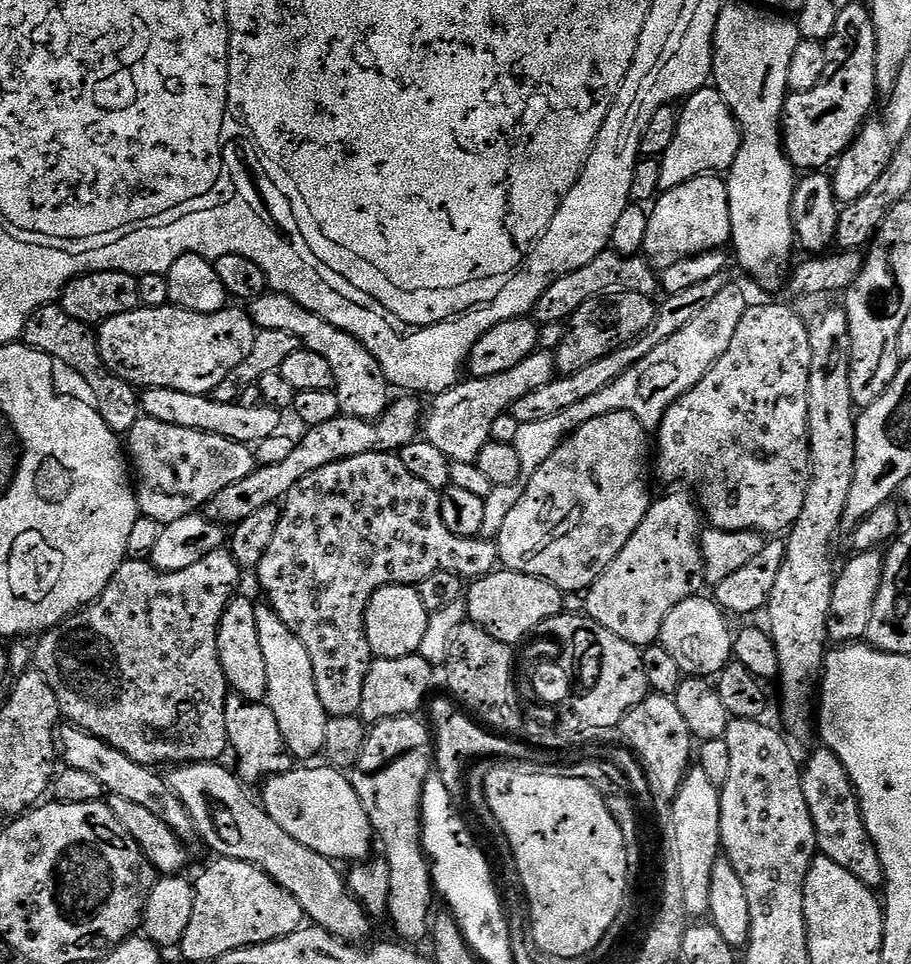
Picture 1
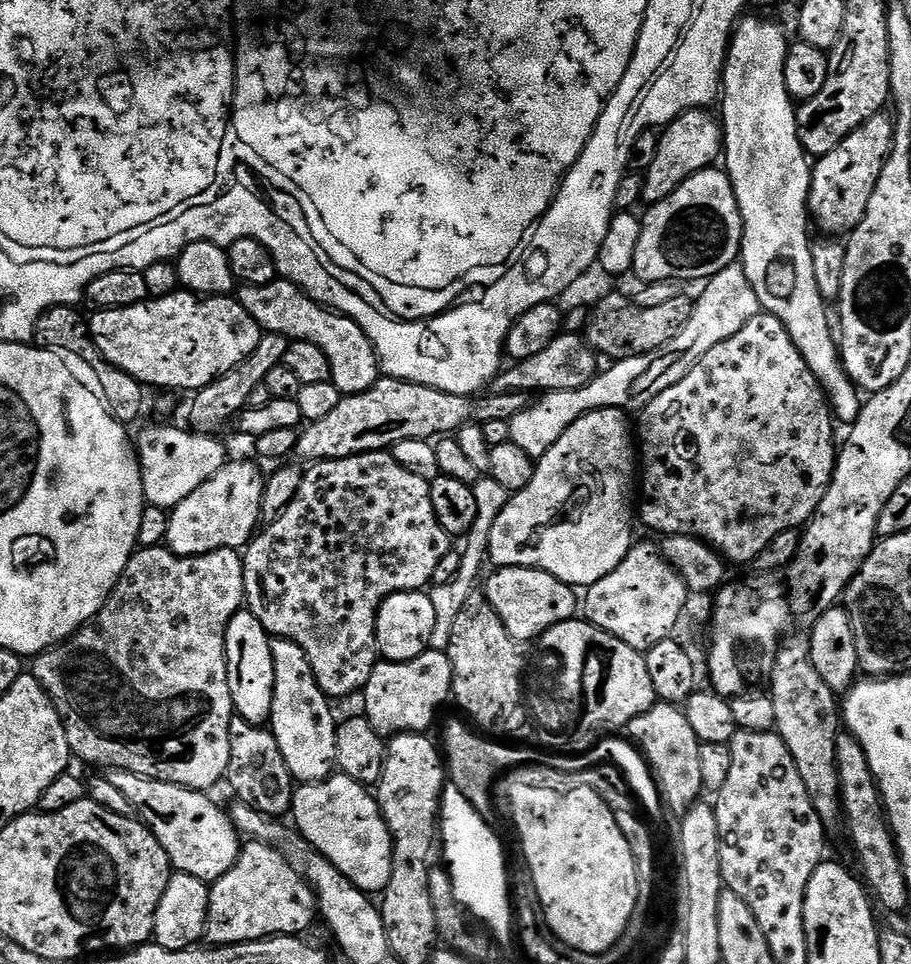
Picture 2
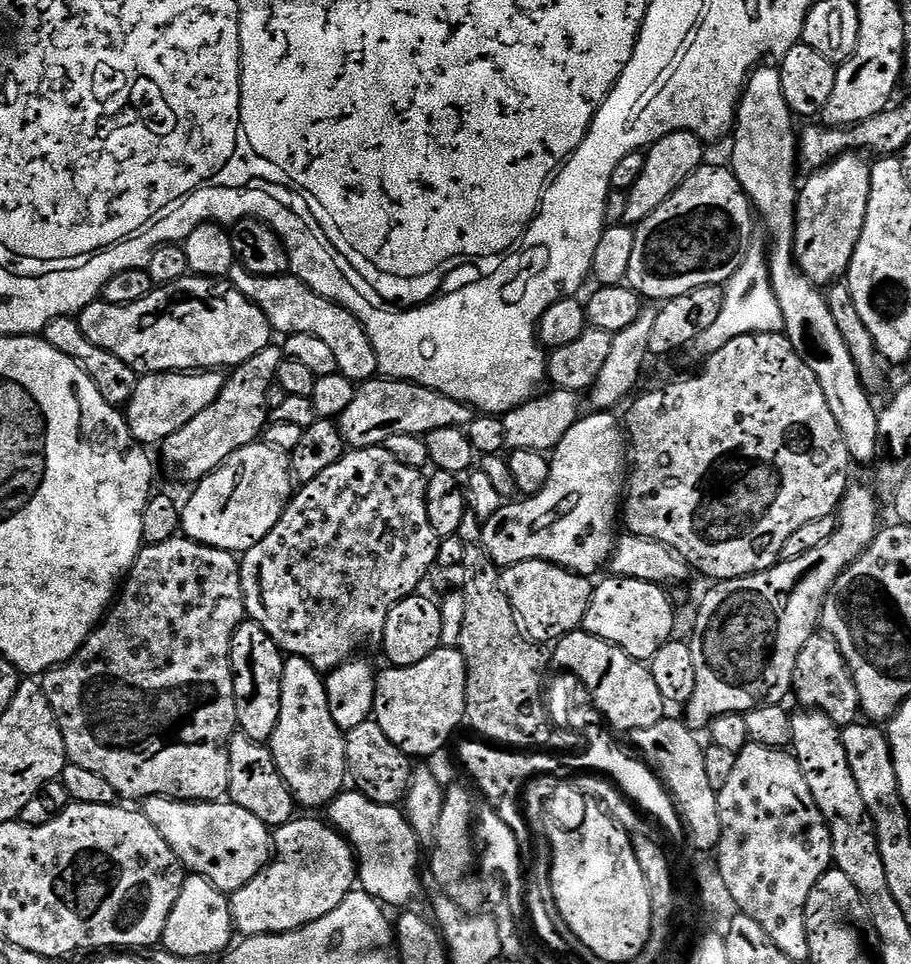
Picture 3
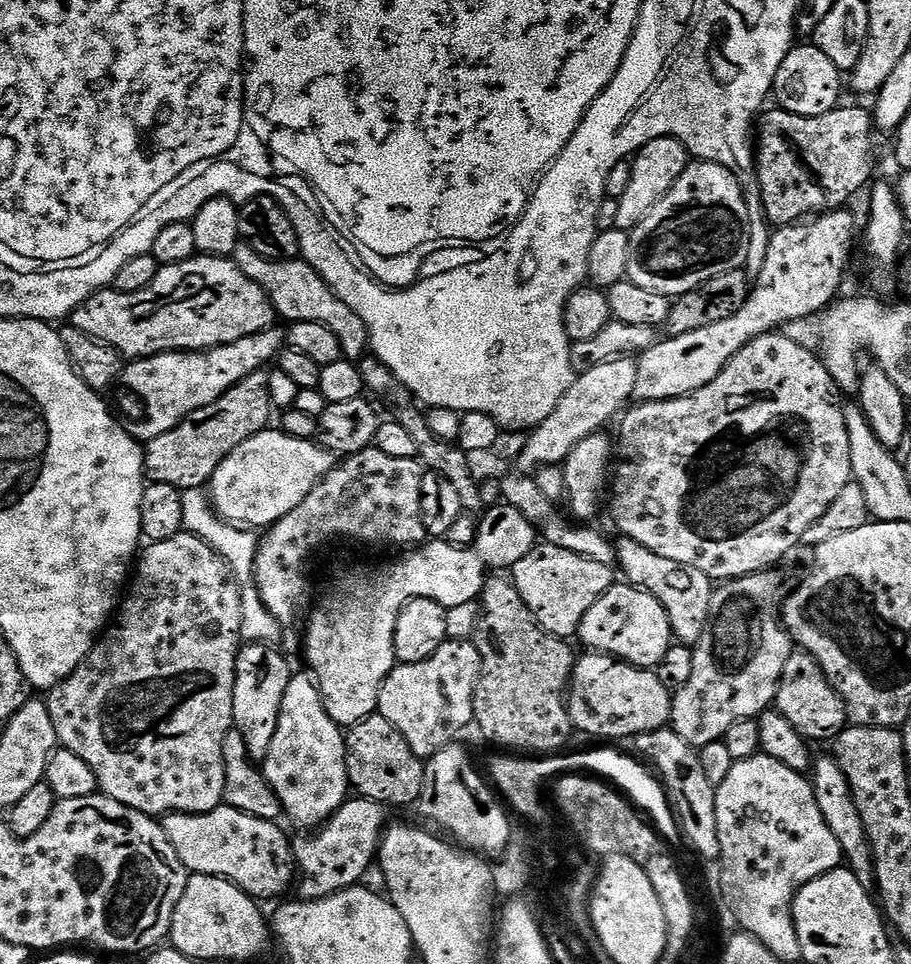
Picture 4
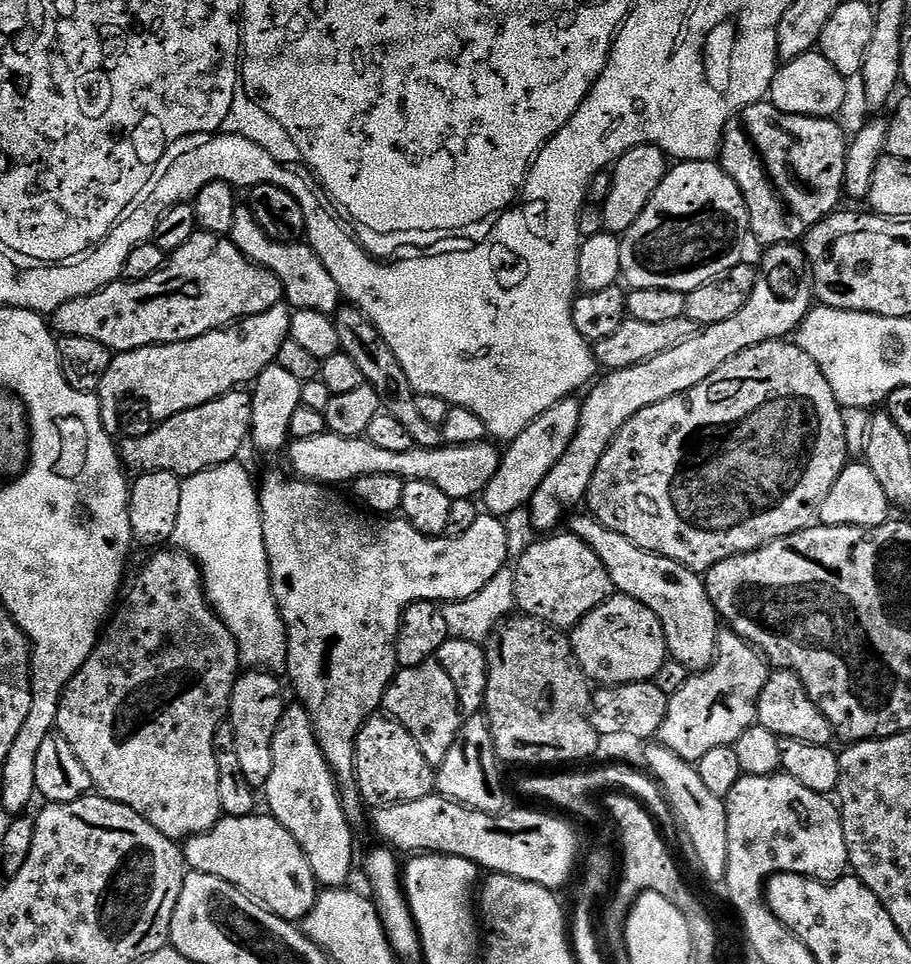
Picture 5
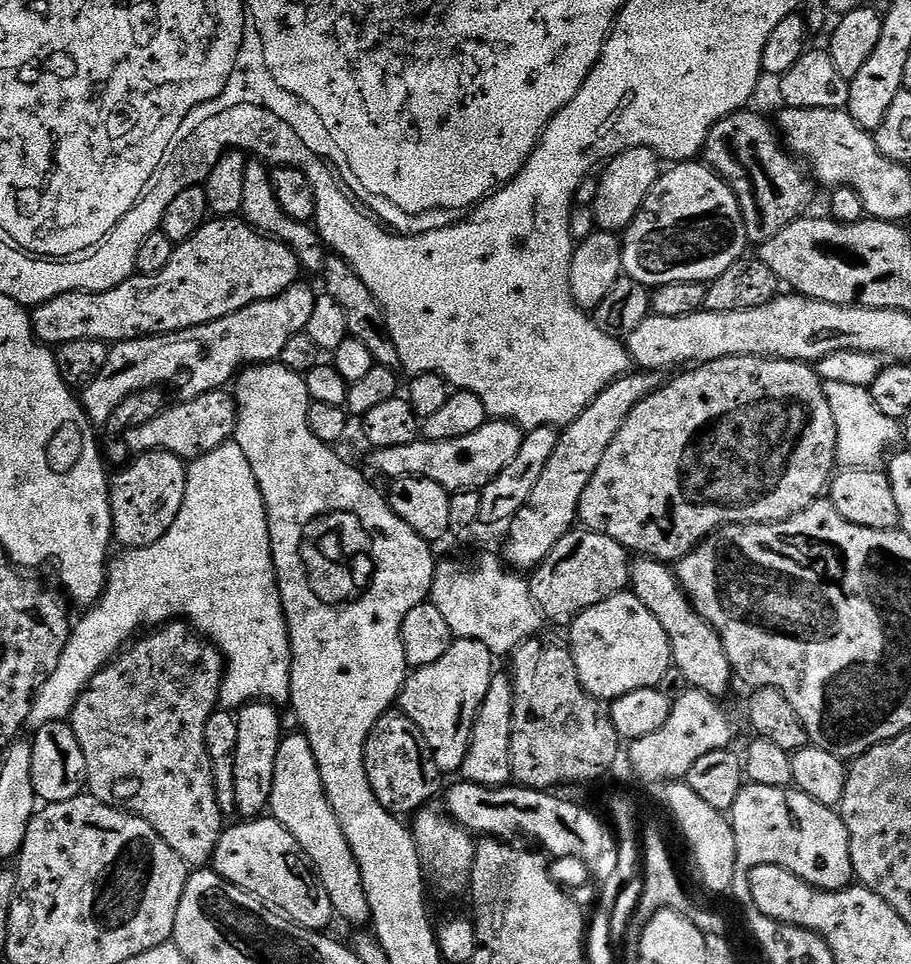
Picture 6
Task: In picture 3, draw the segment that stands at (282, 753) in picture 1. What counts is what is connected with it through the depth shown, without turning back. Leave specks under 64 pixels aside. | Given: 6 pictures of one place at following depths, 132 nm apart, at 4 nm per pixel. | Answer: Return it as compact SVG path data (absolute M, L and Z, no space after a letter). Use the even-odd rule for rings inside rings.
M237 730L232 733L228 743L228 757L230 758L230 786L227 799L231 803L242 806L242 810L250 810L254 818L258 818L272 830L281 828L297 815L296 799L292 797L290 786L286 786L278 770L278 762L274 762L274 754L265 741L255 740Z

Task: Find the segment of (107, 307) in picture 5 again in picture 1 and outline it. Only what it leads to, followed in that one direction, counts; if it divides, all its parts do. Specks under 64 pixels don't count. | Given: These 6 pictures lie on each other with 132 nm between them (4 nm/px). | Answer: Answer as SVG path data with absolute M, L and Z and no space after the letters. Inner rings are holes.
M165 306L161 308L138 307L132 312L118 314L104 321L98 328L102 362L114 375L137 389L169 388L182 390L182 394L207 396L250 354L256 341L257 327L247 311L239 312L235 306L223 308L214 314L198 314L185 308Z

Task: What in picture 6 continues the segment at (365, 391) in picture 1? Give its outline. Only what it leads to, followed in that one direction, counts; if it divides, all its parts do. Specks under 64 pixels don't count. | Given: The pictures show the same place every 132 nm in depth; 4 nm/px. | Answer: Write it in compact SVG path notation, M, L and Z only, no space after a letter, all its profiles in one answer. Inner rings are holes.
M255 158L249 159L246 166L246 179L244 179L244 197L242 197L242 206L240 207L243 219L258 232L265 236L272 236L278 242L290 246L298 258L301 269L305 273L316 272L323 273L324 261L326 259L326 245L315 227L298 222L278 206L278 198L274 198L274 186L272 185L272 173L269 165L263 160Z

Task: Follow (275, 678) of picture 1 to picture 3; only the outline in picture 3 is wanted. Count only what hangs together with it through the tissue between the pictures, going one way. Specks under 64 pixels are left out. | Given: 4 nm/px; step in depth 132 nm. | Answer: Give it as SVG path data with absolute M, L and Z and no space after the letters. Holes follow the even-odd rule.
M288 656L282 670L278 726L274 726L270 747L274 762L278 762L278 770L301 809L323 809L345 791L349 779L345 735L330 718L325 677L300 656Z

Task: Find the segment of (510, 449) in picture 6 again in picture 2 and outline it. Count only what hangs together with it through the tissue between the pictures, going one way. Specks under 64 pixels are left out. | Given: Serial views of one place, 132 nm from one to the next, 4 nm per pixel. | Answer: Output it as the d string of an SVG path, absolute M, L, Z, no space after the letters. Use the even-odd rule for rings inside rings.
M248 460L225 463L224 468L201 484L198 490L194 490L190 498L171 509L167 547L179 556L201 556L219 548L243 549L257 535L262 524L260 507L266 476L260 473L261 465L256 464Z

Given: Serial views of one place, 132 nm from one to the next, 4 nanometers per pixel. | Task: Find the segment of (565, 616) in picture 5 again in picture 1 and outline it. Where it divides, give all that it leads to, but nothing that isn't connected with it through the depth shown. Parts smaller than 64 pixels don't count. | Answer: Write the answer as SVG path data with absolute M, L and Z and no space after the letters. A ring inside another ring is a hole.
M497 570L488 576L481 576L471 581L466 588L468 620L486 630L486 634L498 638L498 642L513 646L531 637L534 626L561 615L565 611L564 600L565 593L558 586L530 574L507 570Z

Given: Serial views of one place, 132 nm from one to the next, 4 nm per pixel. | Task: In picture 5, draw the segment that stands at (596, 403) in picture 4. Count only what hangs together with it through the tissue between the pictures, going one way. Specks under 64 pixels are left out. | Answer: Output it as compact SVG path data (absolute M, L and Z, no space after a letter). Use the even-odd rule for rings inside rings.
M569 398L550 406L546 414L534 418L518 438L507 441L500 457L498 474L490 478L482 493L482 508L487 515L509 518L519 508L527 509L531 505L538 486L546 479L546 474L554 470L558 458L566 454L570 442L574 442L574 434L580 422L581 401Z

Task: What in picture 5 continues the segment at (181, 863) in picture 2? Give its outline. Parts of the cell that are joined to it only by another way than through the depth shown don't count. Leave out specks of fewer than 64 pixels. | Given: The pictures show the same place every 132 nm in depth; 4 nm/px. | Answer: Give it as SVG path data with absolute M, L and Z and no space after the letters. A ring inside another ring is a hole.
M270 814L224 816L210 831L183 841L185 865L191 871L222 878L241 888L276 916L293 922L303 921L314 910L318 885L302 846Z

